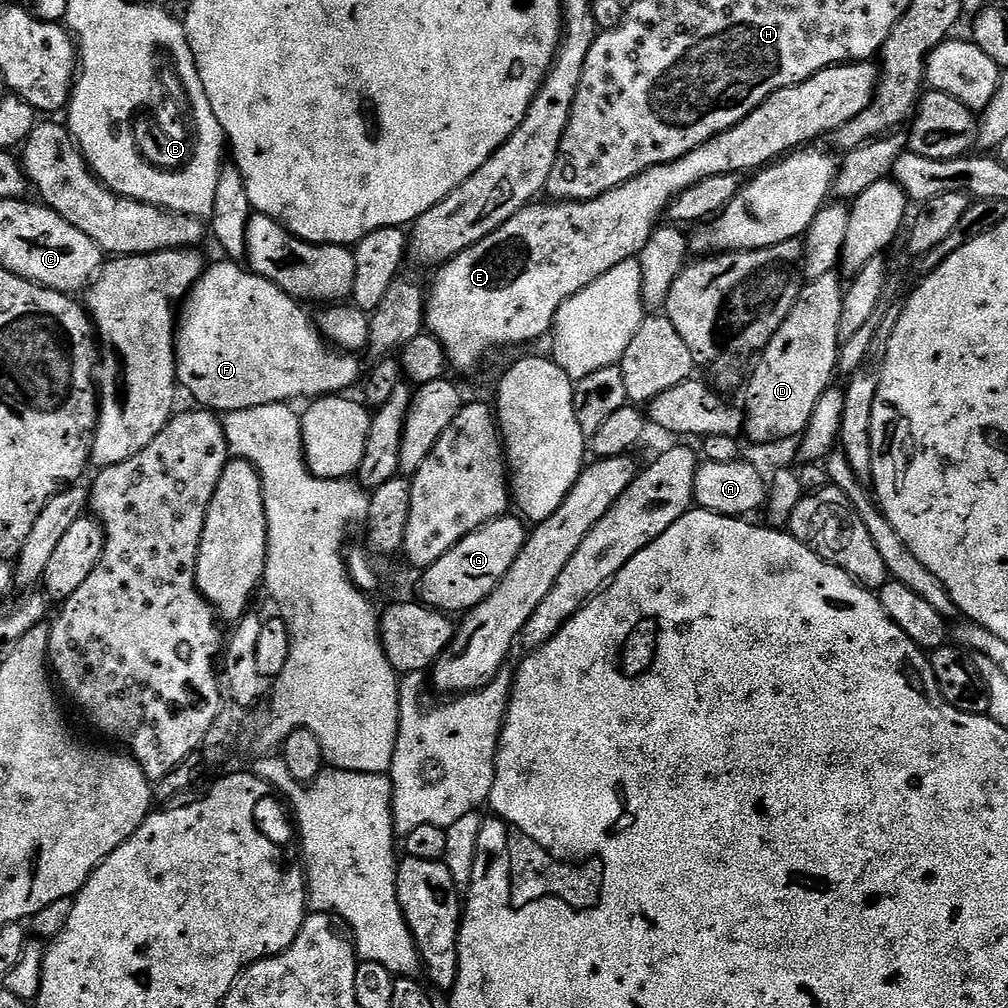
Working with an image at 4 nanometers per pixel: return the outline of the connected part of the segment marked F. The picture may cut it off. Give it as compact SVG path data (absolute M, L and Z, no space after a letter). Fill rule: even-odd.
M220 258L217 264L209 263L204 273L198 278L198 282L188 291L186 299L178 312L178 327L176 329L176 379L179 387L184 388L197 400L199 407L204 410L211 410L217 414L227 414L238 410L250 410L254 406L266 406L267 404L283 404L285 402L296 402L299 396L307 398L319 398L322 396L335 396L347 393L347 388L352 388L361 383L360 364L355 355L339 350L330 350L320 329L310 317L304 313L305 305L297 302L293 296L286 294L274 282L270 282L265 276L257 276L243 263L233 262L227 258Z

